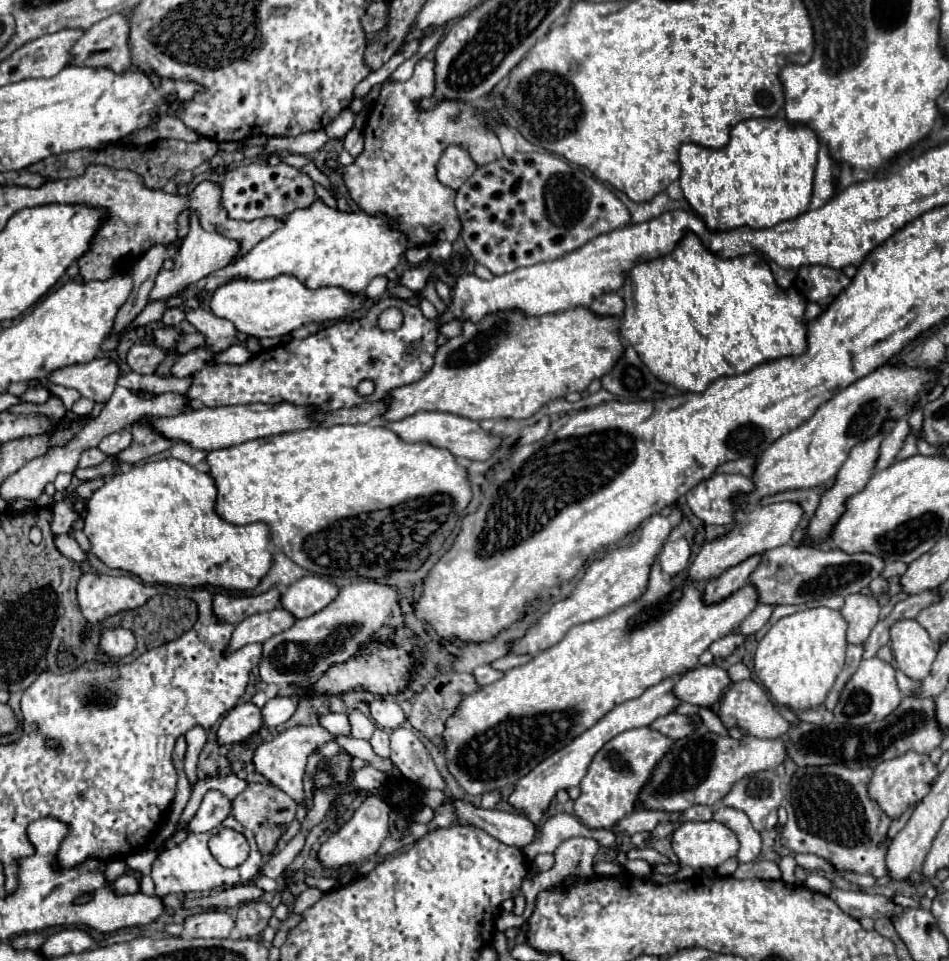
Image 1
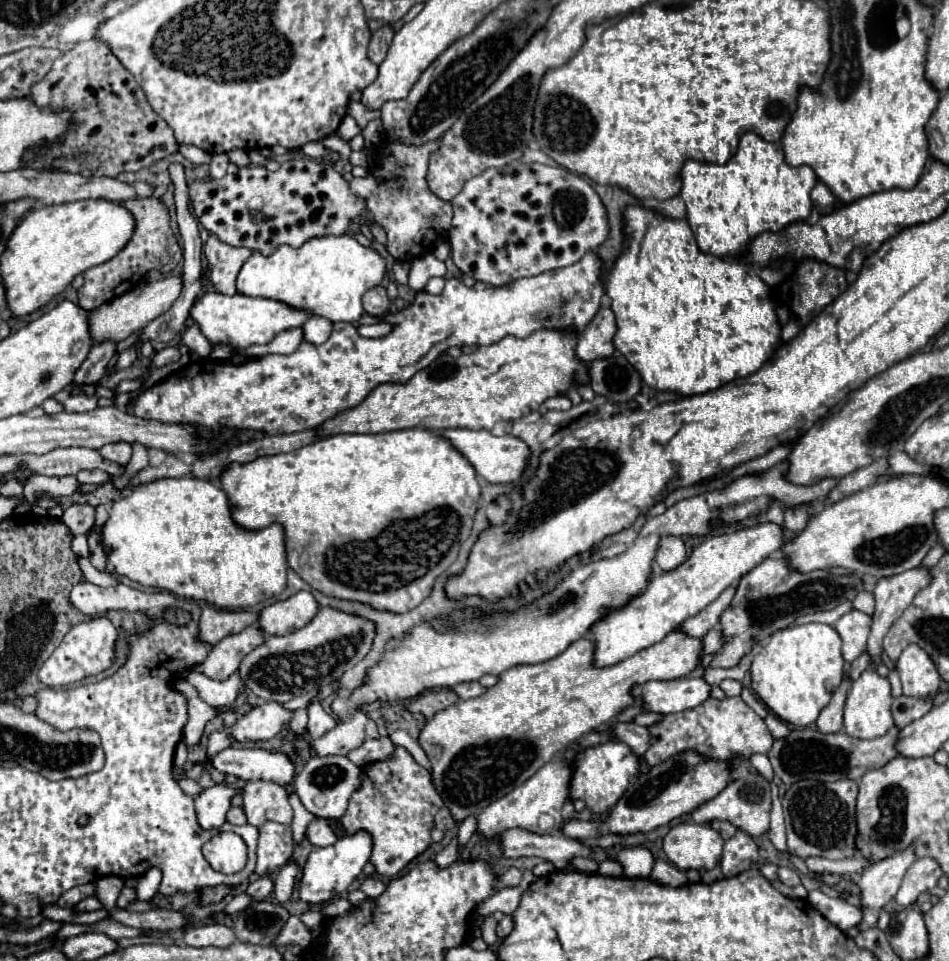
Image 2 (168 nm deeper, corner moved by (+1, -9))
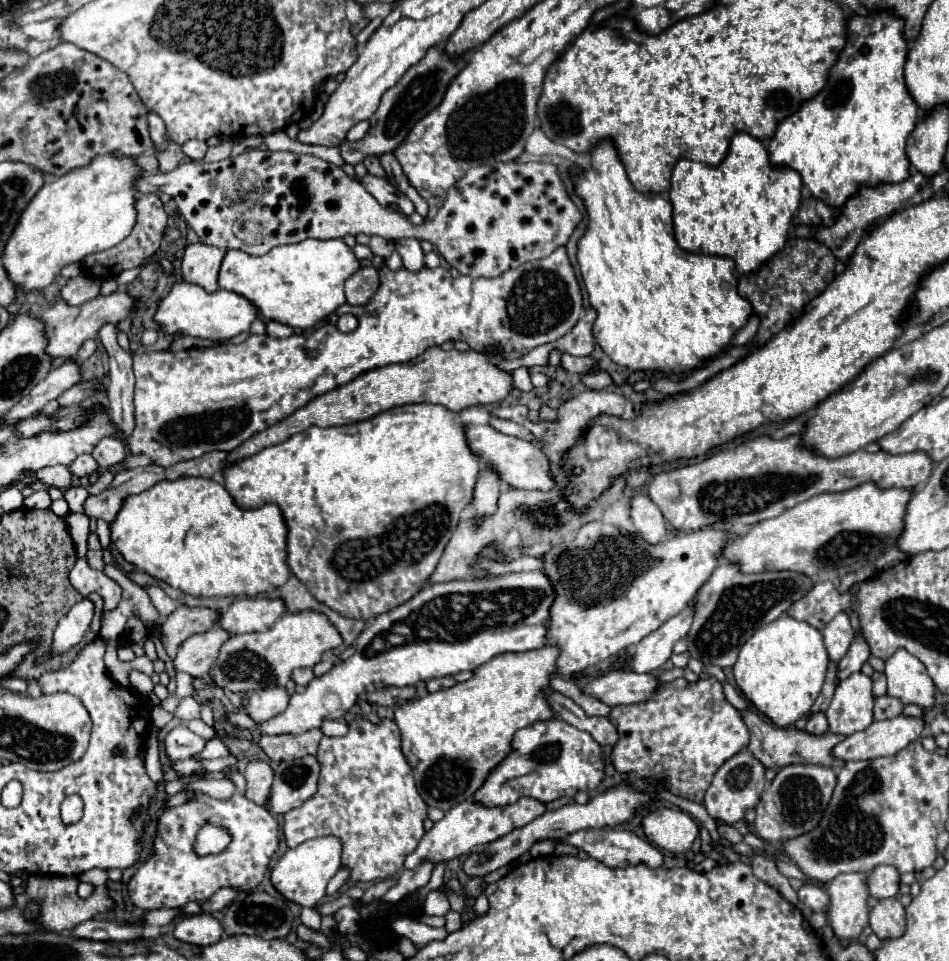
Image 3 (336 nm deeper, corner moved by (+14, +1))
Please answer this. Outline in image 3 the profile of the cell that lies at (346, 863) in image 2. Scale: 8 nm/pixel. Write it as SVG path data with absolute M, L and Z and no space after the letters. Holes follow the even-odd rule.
M323 836L323 838L313 838L297 848L287 850L275 868L271 870L271 882L281 892L287 900L297 902L301 906L315 906L325 898L325 888L327 882L337 874L341 868L341 842L335 836Z

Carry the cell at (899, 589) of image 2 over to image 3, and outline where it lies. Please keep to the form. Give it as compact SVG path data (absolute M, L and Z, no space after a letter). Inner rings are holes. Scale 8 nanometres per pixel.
M857 634L857 638L853 640L849 652L837 662L837 680L845 680L847 676L851 676L853 672L859 672L861 666L867 662L869 658L869 646L865 644L863 636Z

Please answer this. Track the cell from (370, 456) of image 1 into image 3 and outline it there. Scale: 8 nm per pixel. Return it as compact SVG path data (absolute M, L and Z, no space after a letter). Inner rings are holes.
M405 404L405 406L397 406L391 408L387 412L381 412L369 420L361 420L355 424L345 424L345 426L333 426L333 428L319 428L319 426L311 426L305 432L293 434L289 436L285 442L263 448L261 452L257 452L251 458L245 458L233 466L227 466L223 470L225 476L225 488L227 492L235 498L237 506L241 508L259 508L263 504L277 504L283 510L285 522L289 526L289 538L287 538L287 548L289 548L289 568L291 572L307 586L307 590L325 606L329 606L331 610L339 612L345 618L355 618L355 620L363 620L363 622L371 622L375 620L379 614L389 612L393 608L397 608L399 604L407 602L411 596L415 596L423 584L429 580L429 576L433 574L433 564L437 566L445 544L449 542L453 530L457 528L459 522L459 514L461 510L471 502L473 498L473 488L477 482L477 474L481 470L481 460L477 454L471 452L469 442L467 442L467 428L461 422L459 412L451 412L445 406L439 404ZM301 532L313 532L313 536L309 536L309 542L321 542L319 546L301 546Z

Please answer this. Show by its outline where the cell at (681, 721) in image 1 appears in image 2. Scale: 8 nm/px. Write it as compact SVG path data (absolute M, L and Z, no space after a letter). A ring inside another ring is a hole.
M618 722L614 726L614 734L616 734L616 740L626 742L638 756L644 756L644 752L648 750L648 746L652 742L650 728L640 726L640 724L634 724L634 722L630 722L630 724Z

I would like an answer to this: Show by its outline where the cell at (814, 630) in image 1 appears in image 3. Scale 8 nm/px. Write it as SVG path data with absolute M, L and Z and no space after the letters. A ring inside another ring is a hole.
M783 614L775 622L761 626L743 644L733 666L733 674L747 700L751 700L751 704L761 714L771 718L773 724L787 728L811 710L815 698L823 688L827 666L829 656L825 652L821 632L807 622L799 622Z

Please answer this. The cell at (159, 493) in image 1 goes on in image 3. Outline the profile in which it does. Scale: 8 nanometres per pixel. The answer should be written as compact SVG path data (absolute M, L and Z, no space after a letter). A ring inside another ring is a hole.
M179 478L175 482L157 482L151 490L129 496L109 528L111 542L127 562L191 596L257 596L273 592L291 576L287 566L287 524L281 508L263 504L261 508L243 510L225 486L215 480Z

